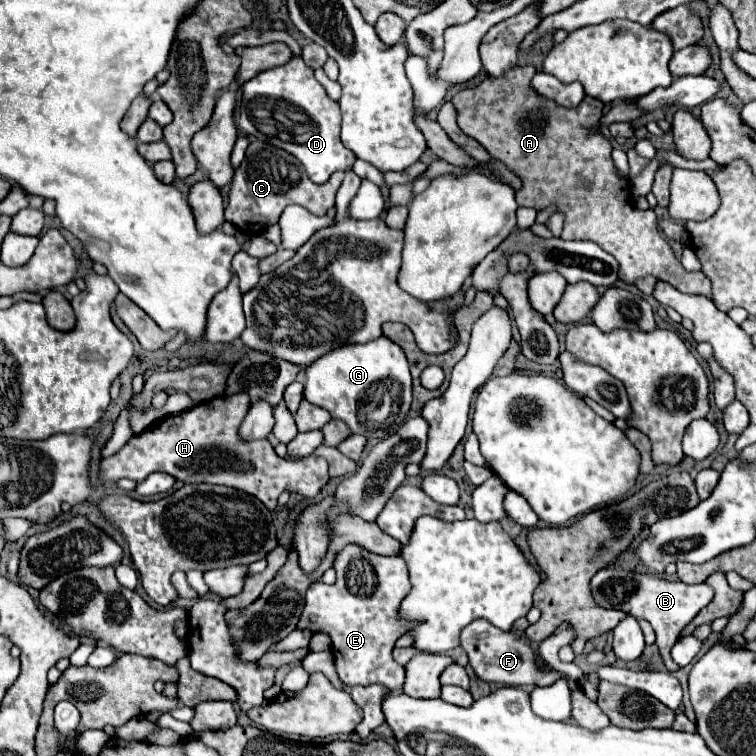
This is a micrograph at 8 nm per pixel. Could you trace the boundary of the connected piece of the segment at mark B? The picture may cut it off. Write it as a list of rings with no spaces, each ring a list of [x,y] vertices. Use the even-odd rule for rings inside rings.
[[[604,568],[594,574],[592,578],[592,596],[604,608],[624,610],[632,616],[644,618],[652,624],[656,632],[656,646],[662,656],[666,670],[676,672],[678,664],[670,658],[670,650],[680,638],[682,630],[694,620],[694,616],[710,604],[714,598],[714,590],[704,584],[684,584],[680,580],[664,580],[648,572],[634,572],[624,568]]]

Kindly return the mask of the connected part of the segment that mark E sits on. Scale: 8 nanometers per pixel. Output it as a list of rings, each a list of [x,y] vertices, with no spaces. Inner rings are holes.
[[[348,544],[342,548],[336,558],[336,584],[316,584],[306,592],[306,608],[302,612],[302,620],[298,628],[312,630],[312,632],[326,632],[332,638],[332,652],[338,664],[336,672],[338,678],[348,686],[370,686],[382,684],[390,690],[400,690],[404,684],[404,666],[394,662],[392,650],[400,636],[406,634],[408,626],[402,622],[400,604],[410,592],[408,568],[400,556],[378,556],[368,552],[358,544]],[[352,562],[352,582],[358,582],[358,588],[350,592],[348,588],[348,572]]]

